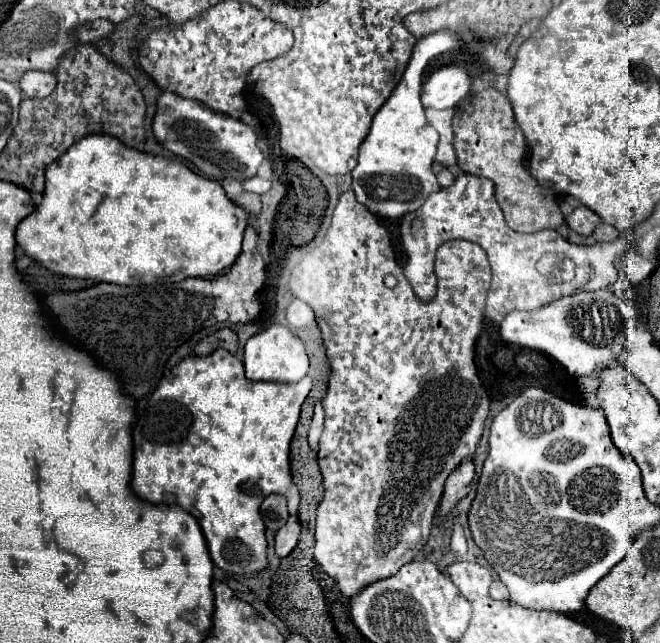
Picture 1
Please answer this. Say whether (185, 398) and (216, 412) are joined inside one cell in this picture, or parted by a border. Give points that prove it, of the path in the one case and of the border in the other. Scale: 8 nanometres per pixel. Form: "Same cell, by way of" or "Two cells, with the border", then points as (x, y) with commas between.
Same cell, by way of (198, 391), (213, 405)

